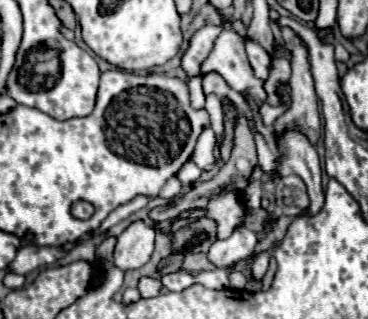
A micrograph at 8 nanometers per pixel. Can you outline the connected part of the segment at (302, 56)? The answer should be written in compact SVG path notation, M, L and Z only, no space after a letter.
M290 27L282 29L282 37L286 41L286 49L292 53L292 77L290 77L290 91L292 91L290 99L292 101L290 101L290 109L276 119L274 133L280 133L280 129L288 129L288 125L296 125L296 129L300 129L300 133L304 133L312 141L312 145L316 145L322 135L322 123L320 123L320 113L318 113L318 97L314 91L314 79L312 79L310 63L308 63L308 51Z

